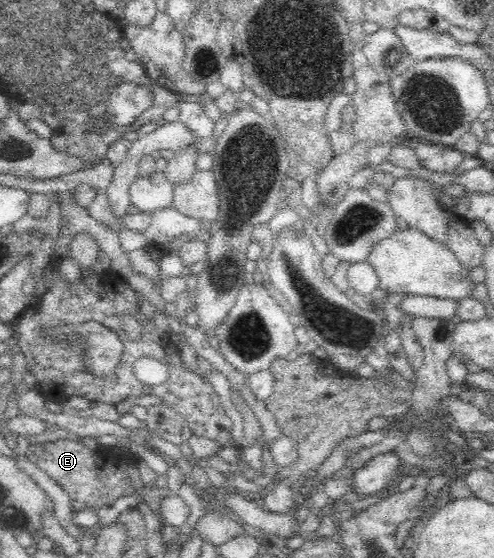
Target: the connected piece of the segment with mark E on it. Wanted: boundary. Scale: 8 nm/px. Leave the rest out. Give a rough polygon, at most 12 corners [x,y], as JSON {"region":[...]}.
{"region":[[80,439],[31,444],[25,455],[95,510],[131,493],[139,459]]}

